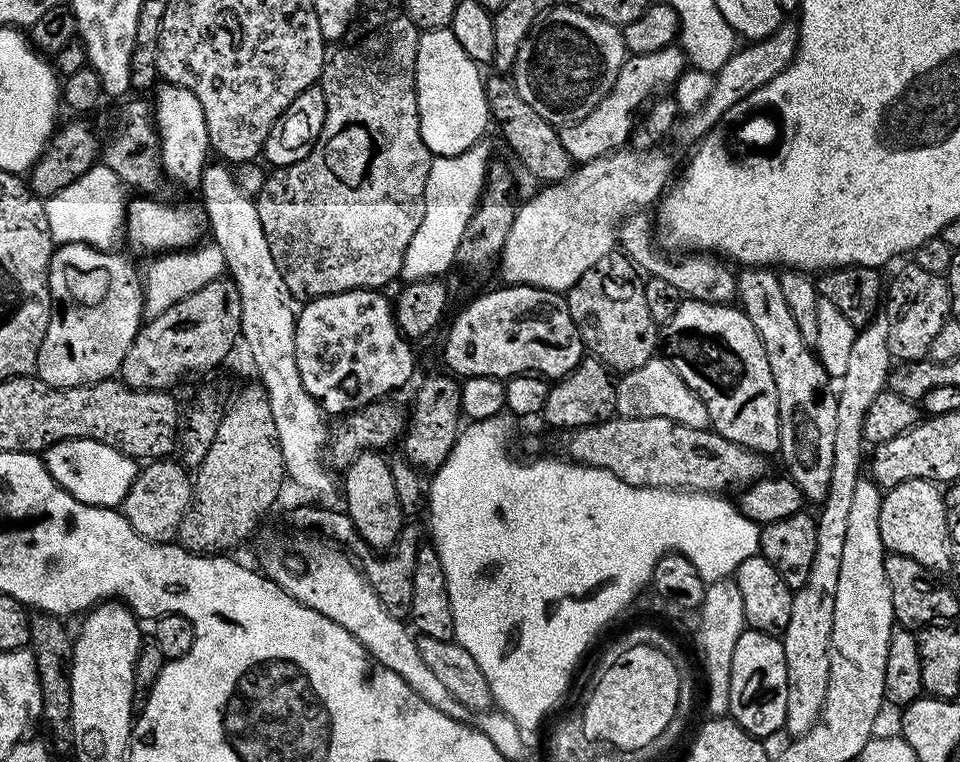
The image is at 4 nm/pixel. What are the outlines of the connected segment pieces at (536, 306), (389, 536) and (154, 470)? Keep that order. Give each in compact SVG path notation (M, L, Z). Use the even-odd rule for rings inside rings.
M510 284L507 286L499 286L493 292L487 290L481 291L475 298L469 299L468 304L456 317L452 320L452 325L448 328L448 337L444 340L444 360L447 371L455 374L460 378L470 376L493 376L495 380L507 380L514 376L523 376L525 374L535 374L547 378L549 381L555 382L561 376L570 374L570 370L574 370L578 366L578 362L583 360L586 355L586 349L582 338L578 334L578 326L574 326L574 318L570 318L568 313L567 299L561 293L551 292L545 288L535 288L534 286L526 286L525 284Z
M380 450L362 451L342 472L345 504L343 507L361 541L372 550L391 549L406 523L402 506L398 506L398 493L394 490L392 466L389 457L386 458L384 455Z
M156 458L137 471L126 494L122 511L130 526L144 540L166 544L177 539L180 523L192 505L192 481L189 469L172 458Z

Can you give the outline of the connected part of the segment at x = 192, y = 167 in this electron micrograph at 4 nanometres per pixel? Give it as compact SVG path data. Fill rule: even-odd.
M161 83L154 95L154 119L160 133L160 165L171 181L178 180L186 187L195 189L210 160L208 131L202 106L193 92L177 84Z

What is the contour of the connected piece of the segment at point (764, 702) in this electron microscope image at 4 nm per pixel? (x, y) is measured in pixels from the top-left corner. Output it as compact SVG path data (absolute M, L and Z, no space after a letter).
M748 628L734 645L734 662L730 662L730 702L727 715L742 726L751 736L765 738L781 731L786 722L786 654L784 642L779 635L771 632L759 632Z

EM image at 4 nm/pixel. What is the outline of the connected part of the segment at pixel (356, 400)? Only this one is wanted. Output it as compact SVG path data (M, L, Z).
M355 288L349 292L317 296L297 311L294 350L298 362L298 378L302 378L306 394L320 401L320 407L329 417L340 418L376 400L391 397L391 392L398 391L416 368L413 345L401 334L400 327L396 325L393 301L389 297L387 300L384 294L380 290Z

